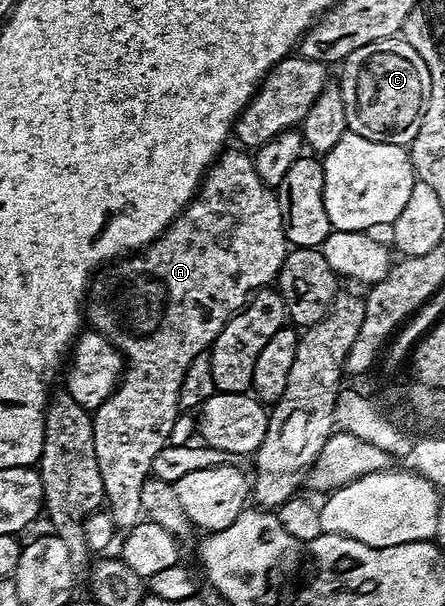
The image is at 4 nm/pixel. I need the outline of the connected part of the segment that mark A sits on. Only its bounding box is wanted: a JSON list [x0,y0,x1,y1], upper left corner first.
[86,150,290,530]

